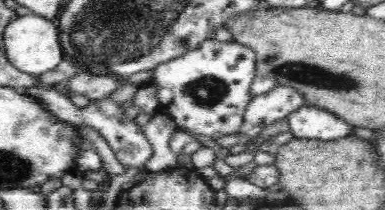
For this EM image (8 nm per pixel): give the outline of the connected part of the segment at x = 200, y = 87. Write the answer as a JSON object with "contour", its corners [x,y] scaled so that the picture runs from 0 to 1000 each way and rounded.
{"contour":[[[532,190],[506,238],[475,252],[475,267],[410,305],[395,329],[395,376],[387,395],[408,424],[416,476],[405,533],[426,533],[455,571],[460,619],[486,624],[522,648],[574,657],[590,638],[613,638],[631,595],[631,548],[639,505],[657,467],[652,395],[668,362],[668,252],[642,214],[610,195]]]}

